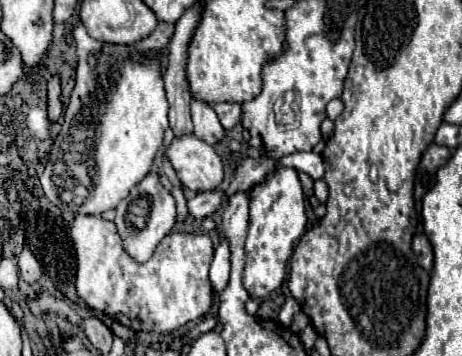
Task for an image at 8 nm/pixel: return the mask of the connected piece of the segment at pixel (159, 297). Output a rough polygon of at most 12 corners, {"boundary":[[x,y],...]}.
{"boundary":[[115,224],[67,230],[77,294],[133,332],[209,312],[213,242],[171,232],[139,264]]}

